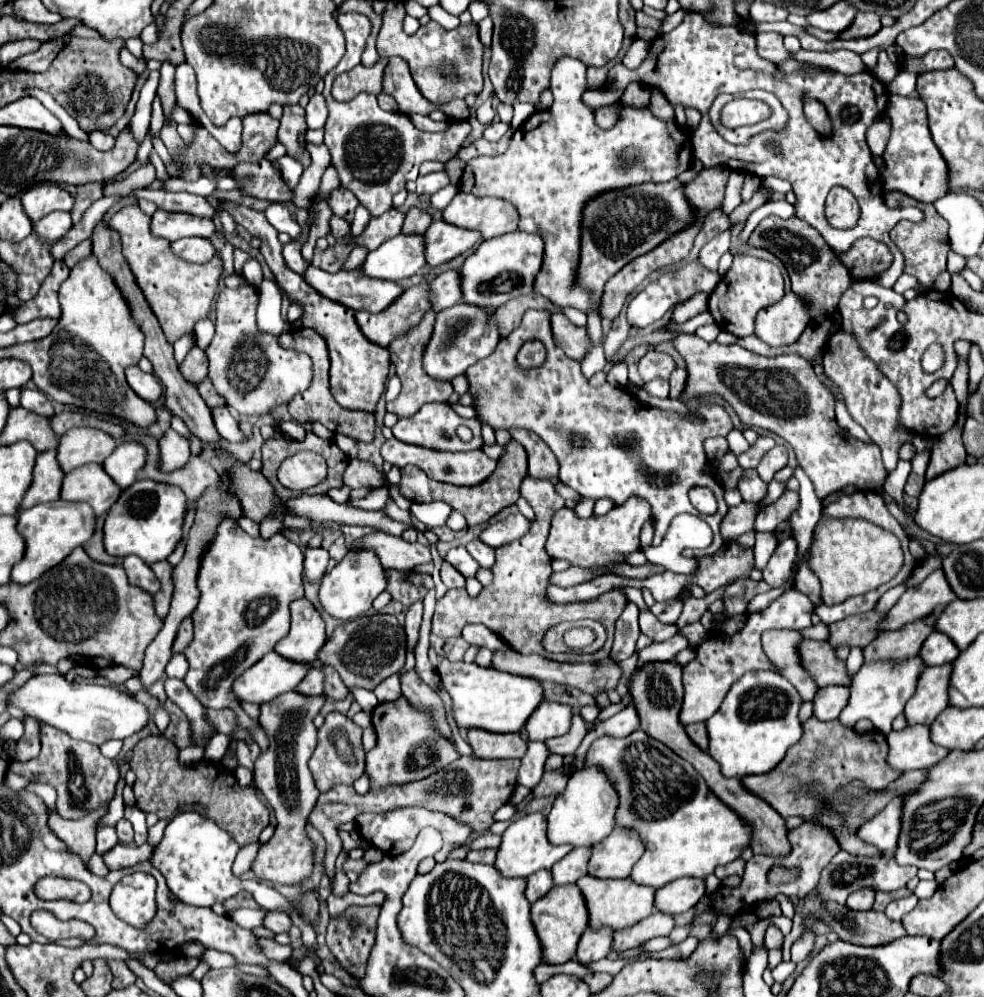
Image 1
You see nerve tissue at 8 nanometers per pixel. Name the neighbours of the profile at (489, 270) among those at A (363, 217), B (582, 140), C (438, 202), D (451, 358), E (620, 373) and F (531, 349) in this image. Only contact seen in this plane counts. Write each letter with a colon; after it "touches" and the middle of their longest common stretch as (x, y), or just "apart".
A: apart
B: touches (543, 252)
C: apart
D: touches (471, 304)
E: apart
F: apart

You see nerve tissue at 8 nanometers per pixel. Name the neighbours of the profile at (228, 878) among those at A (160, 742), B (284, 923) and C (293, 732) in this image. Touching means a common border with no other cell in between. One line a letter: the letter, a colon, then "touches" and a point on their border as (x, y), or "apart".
A: touches (221, 827)
B: touches (283, 912)
C: touches (262, 879)

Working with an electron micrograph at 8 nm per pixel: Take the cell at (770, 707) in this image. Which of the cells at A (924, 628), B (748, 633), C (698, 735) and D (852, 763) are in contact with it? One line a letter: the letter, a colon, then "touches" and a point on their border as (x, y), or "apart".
A: apart
B: touches (736, 681)
C: touches (708, 736)
D: touches (782, 759)

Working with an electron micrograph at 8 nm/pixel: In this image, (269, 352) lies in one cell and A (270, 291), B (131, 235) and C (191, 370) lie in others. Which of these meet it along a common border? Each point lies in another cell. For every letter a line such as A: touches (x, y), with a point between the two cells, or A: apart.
A: touches (256, 317)
B: touches (215, 298)
C: touches (208, 361)

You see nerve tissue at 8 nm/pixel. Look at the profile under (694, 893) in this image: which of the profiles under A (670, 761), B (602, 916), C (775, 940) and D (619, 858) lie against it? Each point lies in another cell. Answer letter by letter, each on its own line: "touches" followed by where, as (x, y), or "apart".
A: touches (679, 878)
B: touches (654, 900)
C: apart
D: apart

